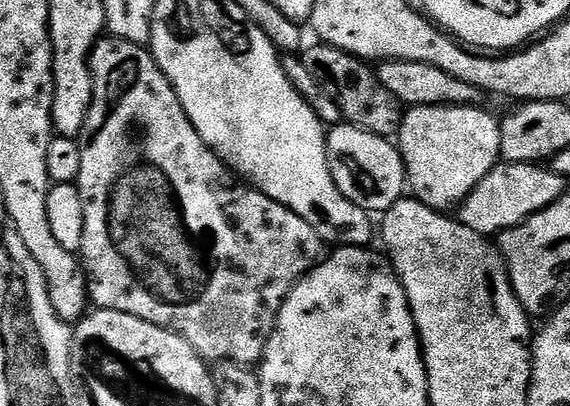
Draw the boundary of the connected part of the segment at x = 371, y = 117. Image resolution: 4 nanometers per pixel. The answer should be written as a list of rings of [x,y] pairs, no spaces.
[[[317,42],[315,46],[303,48],[304,71],[320,86],[321,93],[332,99],[333,105],[340,110],[339,118],[345,123],[351,123],[353,127],[366,129],[366,133],[395,136],[404,119],[405,108],[398,97],[394,97],[394,93],[390,93],[390,89],[386,89],[386,85],[378,81],[375,70],[365,60],[357,59],[342,49],[322,42]]]

